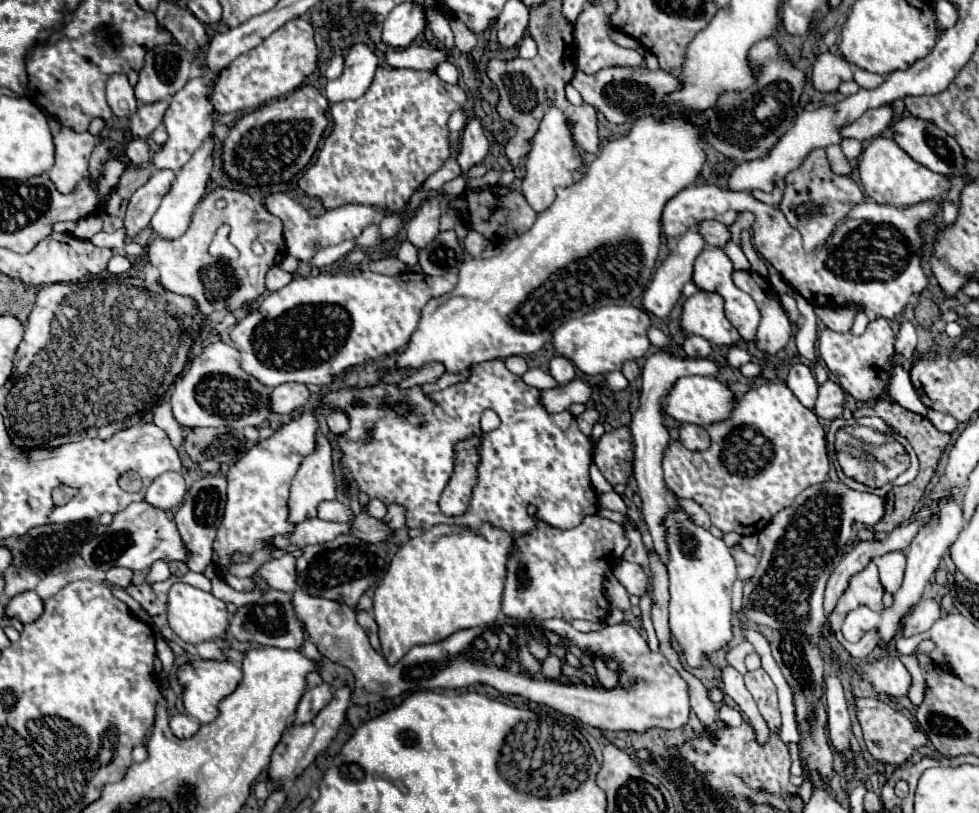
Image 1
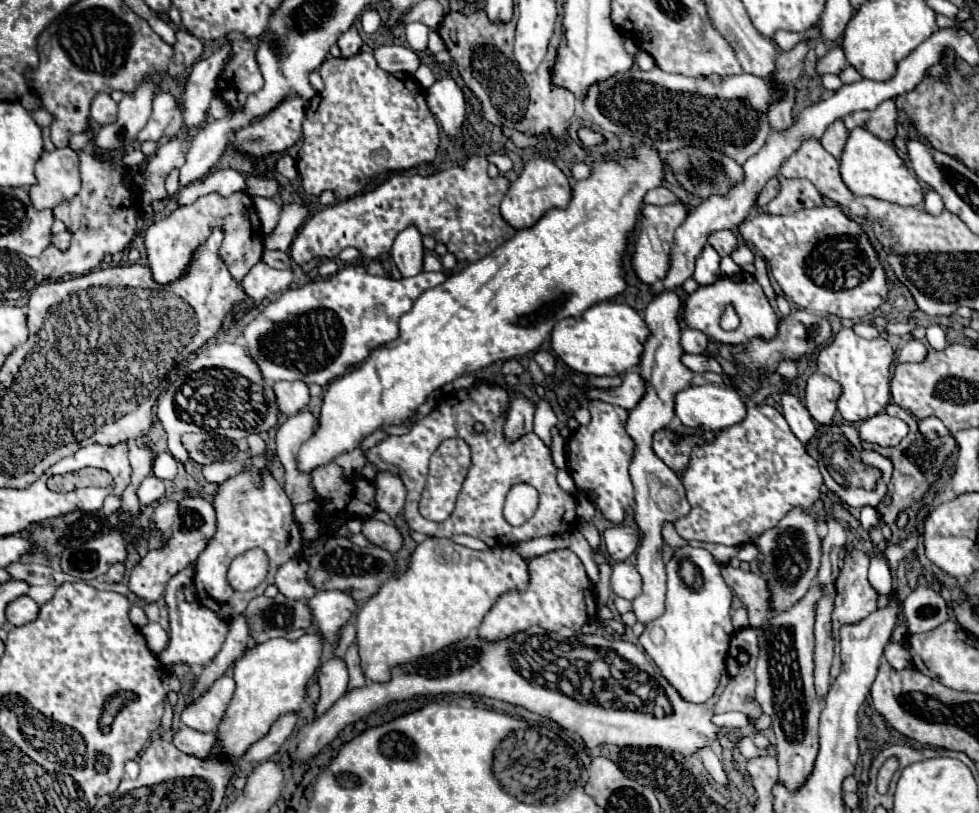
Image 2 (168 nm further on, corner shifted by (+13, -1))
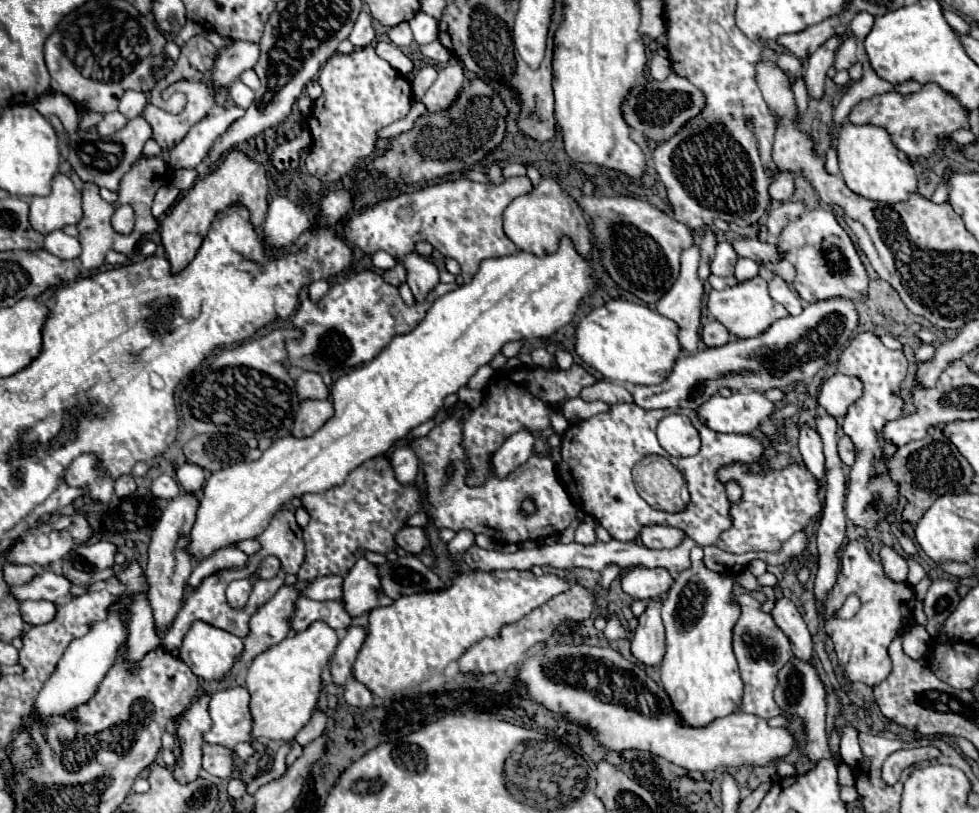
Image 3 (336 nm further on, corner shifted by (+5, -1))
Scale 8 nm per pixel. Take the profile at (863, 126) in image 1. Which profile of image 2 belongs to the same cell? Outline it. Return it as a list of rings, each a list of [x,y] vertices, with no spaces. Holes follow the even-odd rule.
[[[894,100],[882,102],[874,110],[862,110],[862,112],[852,112],[844,118],[846,130],[854,130],[858,126],[870,130],[874,136],[880,140],[892,140],[896,134],[896,106]]]

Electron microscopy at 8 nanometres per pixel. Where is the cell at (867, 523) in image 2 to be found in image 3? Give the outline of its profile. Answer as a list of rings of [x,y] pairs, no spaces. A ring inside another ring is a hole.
[[[884,546],[880,550],[880,556],[882,556],[882,564],[884,564],[884,572],[888,578],[892,578],[894,582],[904,582],[906,576],[908,576],[908,564],[906,560],[896,554],[892,548]]]

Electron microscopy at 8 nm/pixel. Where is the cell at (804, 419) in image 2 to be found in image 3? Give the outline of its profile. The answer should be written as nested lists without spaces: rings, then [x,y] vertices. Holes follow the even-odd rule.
[[[810,426],[800,428],[800,454],[804,466],[810,470],[816,482],[822,484],[824,480],[824,454],[822,454],[822,440],[816,430]]]

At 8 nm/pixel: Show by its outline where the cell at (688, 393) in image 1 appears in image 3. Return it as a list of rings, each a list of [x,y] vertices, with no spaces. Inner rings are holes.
[[[734,392],[730,398],[714,396],[700,410],[698,416],[708,428],[722,434],[750,434],[776,412],[762,392]]]

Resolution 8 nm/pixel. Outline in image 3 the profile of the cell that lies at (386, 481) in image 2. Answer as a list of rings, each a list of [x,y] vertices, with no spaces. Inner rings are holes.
[[[408,442],[394,450],[392,466],[400,484],[414,484],[416,474],[418,474],[418,456],[414,454]]]

